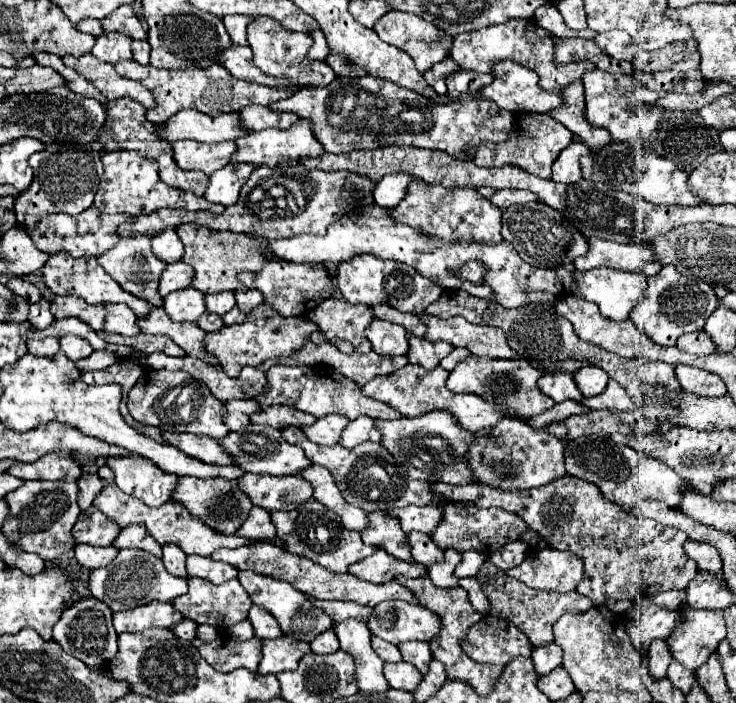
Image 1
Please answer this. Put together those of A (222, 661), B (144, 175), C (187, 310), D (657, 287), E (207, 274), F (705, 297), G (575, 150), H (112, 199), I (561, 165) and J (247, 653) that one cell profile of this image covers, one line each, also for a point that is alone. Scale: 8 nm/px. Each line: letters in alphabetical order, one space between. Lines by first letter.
A J
B H
C
D F
E
G I

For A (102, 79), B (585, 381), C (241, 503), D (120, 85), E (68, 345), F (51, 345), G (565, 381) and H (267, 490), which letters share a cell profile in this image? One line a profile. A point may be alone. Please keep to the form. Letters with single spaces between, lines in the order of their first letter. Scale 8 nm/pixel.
A D
B
C
E
F
G
H

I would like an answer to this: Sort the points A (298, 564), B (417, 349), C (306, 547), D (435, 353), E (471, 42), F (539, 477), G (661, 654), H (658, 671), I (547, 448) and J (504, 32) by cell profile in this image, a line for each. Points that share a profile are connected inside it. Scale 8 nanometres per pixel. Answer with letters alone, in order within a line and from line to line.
A
B D
C
E J
F I
G H

